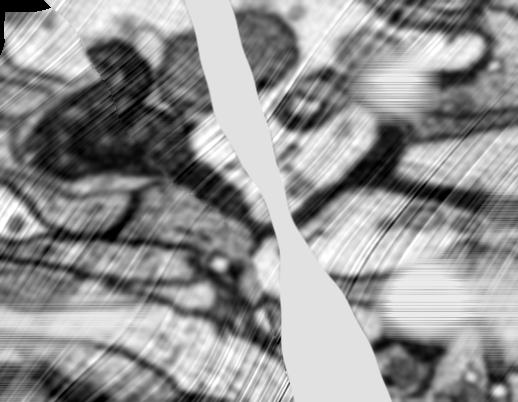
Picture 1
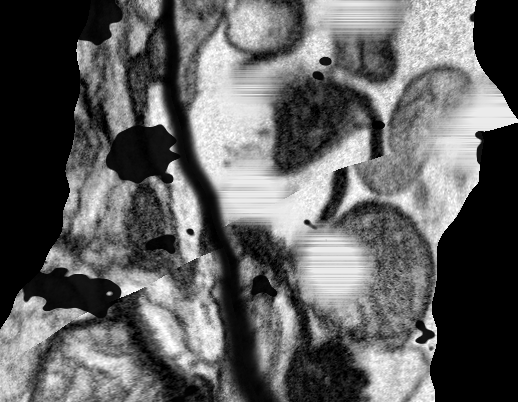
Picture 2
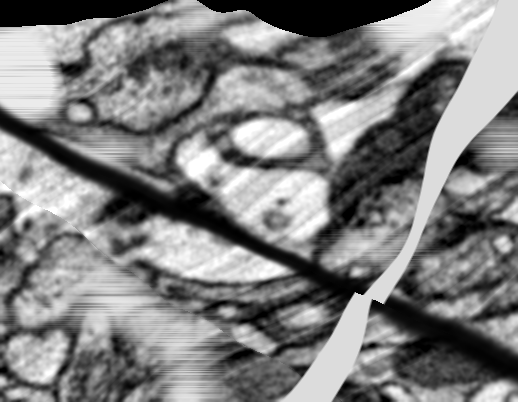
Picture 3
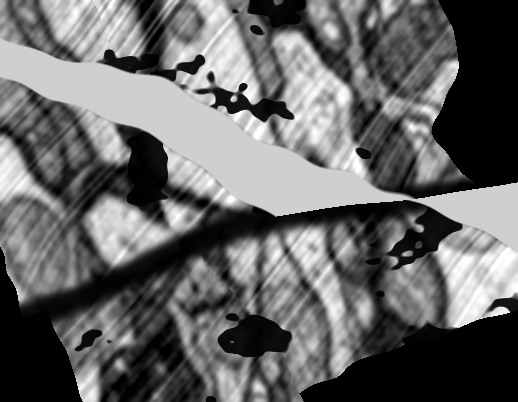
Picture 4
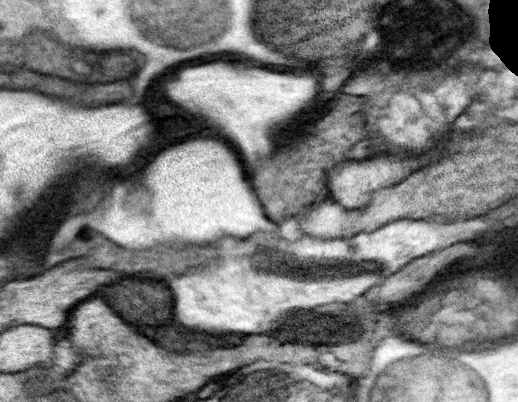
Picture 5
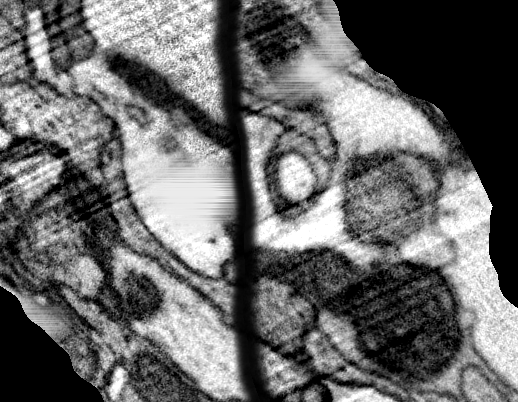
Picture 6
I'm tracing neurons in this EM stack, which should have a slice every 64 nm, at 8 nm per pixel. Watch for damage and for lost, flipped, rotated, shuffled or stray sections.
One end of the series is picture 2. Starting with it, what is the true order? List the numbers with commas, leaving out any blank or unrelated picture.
2, 5, 4, 1, 6, 3

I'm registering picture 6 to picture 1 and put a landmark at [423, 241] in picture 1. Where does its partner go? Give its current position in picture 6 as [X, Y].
[146, 158]

